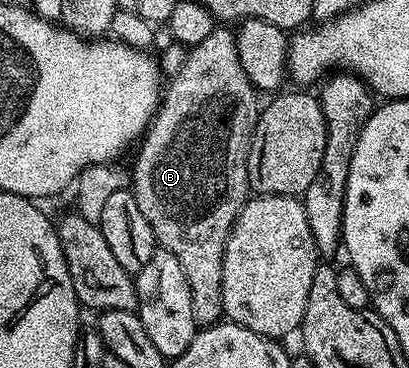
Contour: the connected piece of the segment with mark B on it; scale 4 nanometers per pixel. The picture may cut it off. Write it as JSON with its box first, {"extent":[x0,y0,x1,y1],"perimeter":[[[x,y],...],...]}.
{"extent":[130,27,261,328],"perimeter":[[[231,27],[213,28],[210,38],[191,45],[187,51],[188,57],[182,71],[167,81],[159,109],[142,137],[136,165],[130,168],[130,191],[138,202],[138,210],[142,210],[146,222],[150,222],[150,230],[157,245],[163,251],[174,254],[174,258],[178,258],[178,266],[182,266],[182,274],[186,274],[194,322],[200,328],[208,328],[212,324],[221,323],[224,316],[224,247],[238,214],[250,199],[248,151],[256,120],[260,117],[261,105],[256,104],[258,93],[246,78],[246,70],[242,70]]]}

